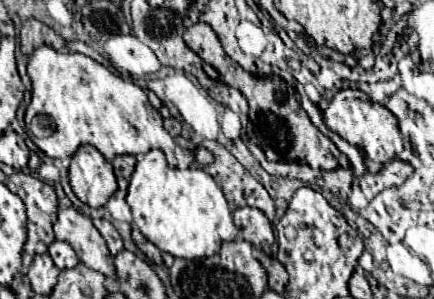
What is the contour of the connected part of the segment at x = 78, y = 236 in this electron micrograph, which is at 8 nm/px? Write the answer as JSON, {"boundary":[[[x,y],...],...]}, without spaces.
{"boundary":[[[59,207],[59,219],[53,229],[57,241],[69,243],[81,259],[81,263],[103,273],[109,279],[117,279],[107,243],[89,217],[81,215],[73,207]]]}

